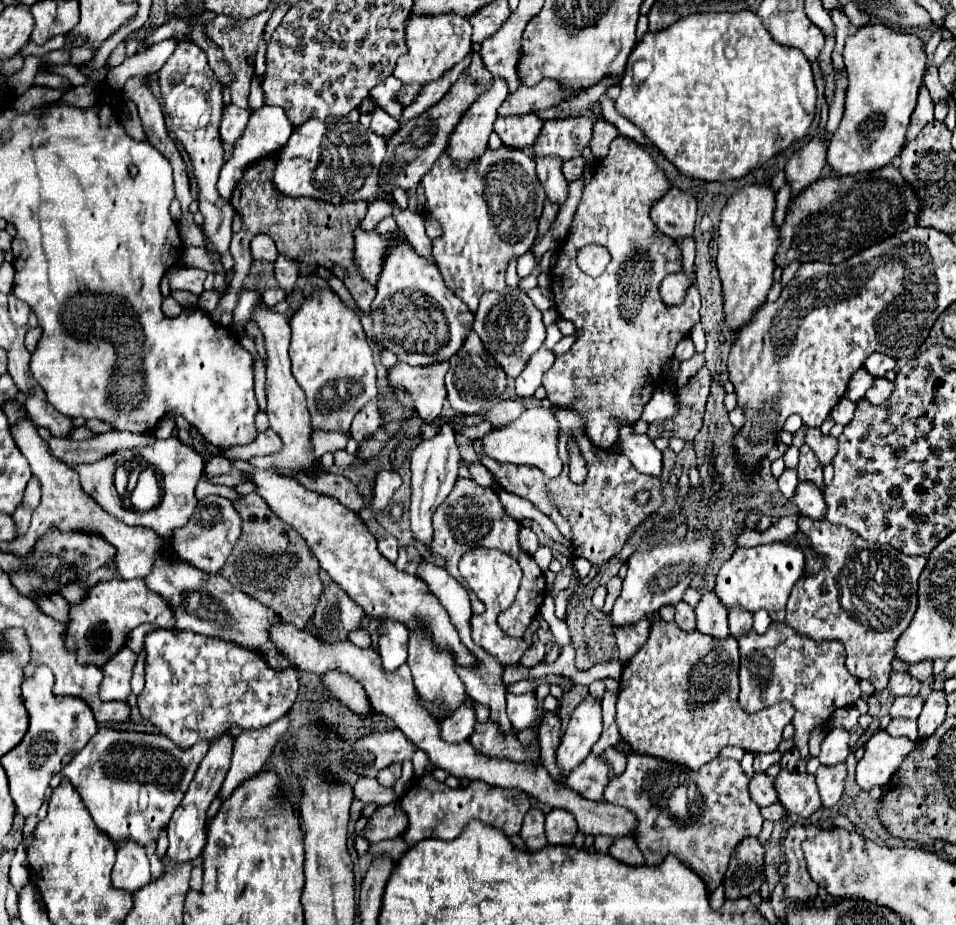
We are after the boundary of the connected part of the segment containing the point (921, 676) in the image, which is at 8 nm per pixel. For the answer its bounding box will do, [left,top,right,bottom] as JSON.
[908,661,932,681]

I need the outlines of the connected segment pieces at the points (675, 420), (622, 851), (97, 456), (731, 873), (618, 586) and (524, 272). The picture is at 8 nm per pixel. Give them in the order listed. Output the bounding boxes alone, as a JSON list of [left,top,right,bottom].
[[648,367,712,441],[610,837,644,865],[48,431,156,465],[724,837,764,899],[602,575,622,613],[517,249,535,279]]

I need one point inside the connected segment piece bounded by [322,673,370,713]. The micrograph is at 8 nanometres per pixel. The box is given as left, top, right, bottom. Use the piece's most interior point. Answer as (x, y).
(350, 692)

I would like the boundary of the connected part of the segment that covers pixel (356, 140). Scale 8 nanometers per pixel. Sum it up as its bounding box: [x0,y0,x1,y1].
[274,115,432,259]

